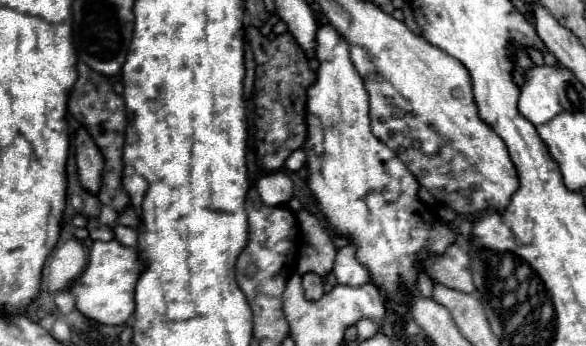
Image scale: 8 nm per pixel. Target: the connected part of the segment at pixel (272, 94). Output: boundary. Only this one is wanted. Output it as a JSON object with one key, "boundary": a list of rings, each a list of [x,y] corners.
{"boundary":[[[248,28],[246,30],[248,34],[248,40],[250,40],[250,48],[254,52],[254,62],[256,62],[256,80],[254,80],[254,88],[258,86],[258,92],[256,92],[256,114],[258,114],[258,120],[254,124],[254,142],[256,142],[256,158],[258,158],[258,164],[260,168],[264,168],[266,172],[276,172],[276,170],[282,170],[284,168],[284,162],[286,158],[298,150],[306,136],[308,136],[308,130],[306,130],[306,90],[316,82],[316,74],[310,70],[310,64],[308,64],[308,58],[304,56],[302,48],[296,44],[296,40],[292,38],[290,32],[284,32],[280,36],[276,36],[274,40],[268,40],[264,36],[260,36],[260,32],[256,28]]]}

